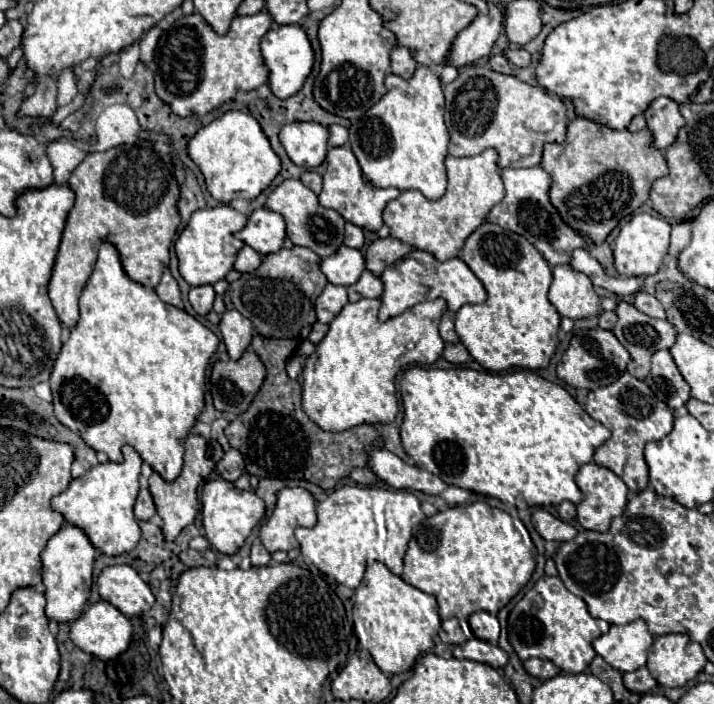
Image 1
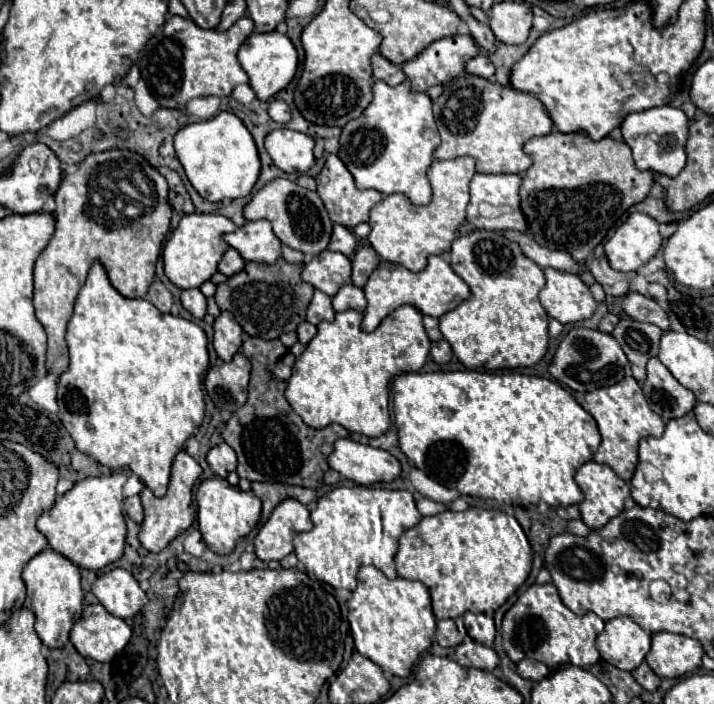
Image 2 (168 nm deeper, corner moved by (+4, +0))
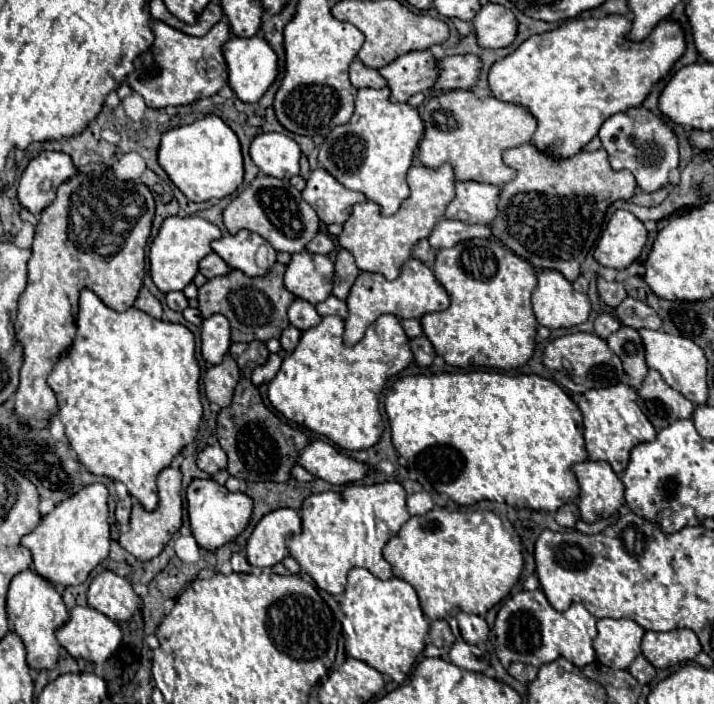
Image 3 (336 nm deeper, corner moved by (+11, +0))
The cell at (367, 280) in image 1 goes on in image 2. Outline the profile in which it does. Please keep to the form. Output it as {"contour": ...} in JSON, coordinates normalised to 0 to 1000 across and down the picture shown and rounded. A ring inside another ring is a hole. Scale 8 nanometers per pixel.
{"contour":[[[485,403],[473,412],[473,418],[465,426],[465,435],[471,443],[496,438],[496,440],[513,440],[513,420],[510,412],[496,406],[496,403]]]}

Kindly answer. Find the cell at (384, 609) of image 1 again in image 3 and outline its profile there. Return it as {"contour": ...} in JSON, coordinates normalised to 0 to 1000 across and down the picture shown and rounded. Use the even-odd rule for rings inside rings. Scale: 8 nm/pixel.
{"contour":[[[494,807],[486,818],[483,839],[466,847],[479,866],[476,884],[486,929],[534,957],[548,960],[556,972],[564,972],[576,957],[581,938],[592,926],[595,903],[601,898],[598,875],[587,861],[578,832],[562,821],[531,824],[511,807]]]}

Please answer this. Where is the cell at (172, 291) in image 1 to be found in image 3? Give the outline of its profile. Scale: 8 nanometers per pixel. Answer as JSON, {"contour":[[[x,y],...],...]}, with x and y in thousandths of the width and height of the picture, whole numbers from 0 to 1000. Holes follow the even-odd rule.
{"contour":[[[200,409],[195,415],[195,420],[189,426],[189,438],[200,440],[203,446],[209,446],[214,452],[225,452],[225,432],[223,432],[223,426],[206,409]]]}

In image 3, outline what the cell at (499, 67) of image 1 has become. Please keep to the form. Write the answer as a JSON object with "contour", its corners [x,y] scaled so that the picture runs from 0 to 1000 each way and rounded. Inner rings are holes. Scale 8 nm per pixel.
{"contour":[[[626,80],[612,88],[612,114],[604,128],[657,128],[668,116],[674,85],[668,80]]]}

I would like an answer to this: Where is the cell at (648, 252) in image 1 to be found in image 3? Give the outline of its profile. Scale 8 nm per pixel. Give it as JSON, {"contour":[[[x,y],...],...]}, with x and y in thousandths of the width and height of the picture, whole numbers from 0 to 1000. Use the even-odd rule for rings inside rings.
{"contour":[[[861,298],[833,352],[833,369],[853,381],[878,381],[906,347],[906,327],[881,298]]]}

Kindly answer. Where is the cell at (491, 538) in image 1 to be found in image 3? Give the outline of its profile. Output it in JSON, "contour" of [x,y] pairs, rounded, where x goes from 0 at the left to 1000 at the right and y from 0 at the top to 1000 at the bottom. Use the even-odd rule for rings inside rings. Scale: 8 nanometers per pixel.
{"contour":[[[606,722],[598,730],[576,733],[567,747],[550,761],[539,778],[536,793],[548,801],[550,815],[570,824],[587,852],[592,872],[601,881],[629,881],[640,869],[679,875],[699,852],[704,852],[724,830],[732,810],[731,773],[717,744],[709,737],[676,724],[640,724],[626,727],[623,722]]]}

